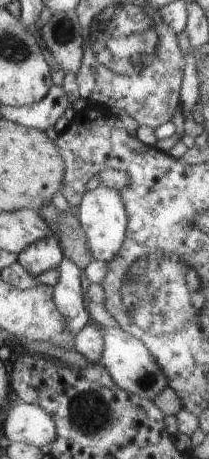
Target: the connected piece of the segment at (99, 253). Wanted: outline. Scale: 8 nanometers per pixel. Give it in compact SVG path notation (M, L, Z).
M100 185L93 190L87 191L79 202L77 219L86 233L88 248L95 260L107 261L115 259L121 244L123 243L126 227L129 223L124 201L121 194L114 189Z

